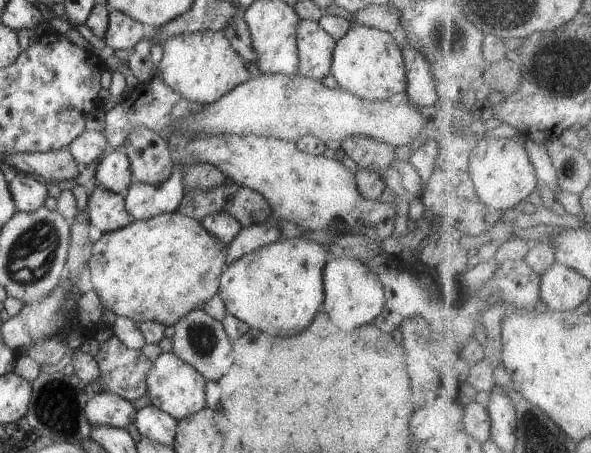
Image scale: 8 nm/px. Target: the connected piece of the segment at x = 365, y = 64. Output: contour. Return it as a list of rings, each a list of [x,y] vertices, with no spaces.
[[[353,24],[340,40],[335,42],[331,73],[339,88],[364,100],[383,101],[400,94],[406,88],[406,69],[403,54],[394,37],[385,30]]]

